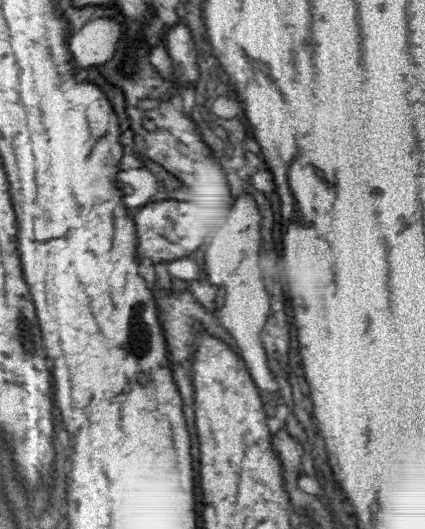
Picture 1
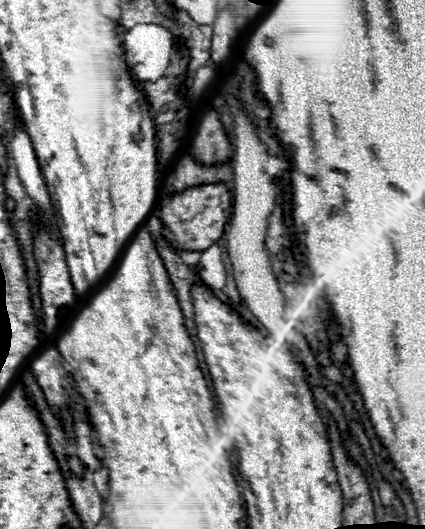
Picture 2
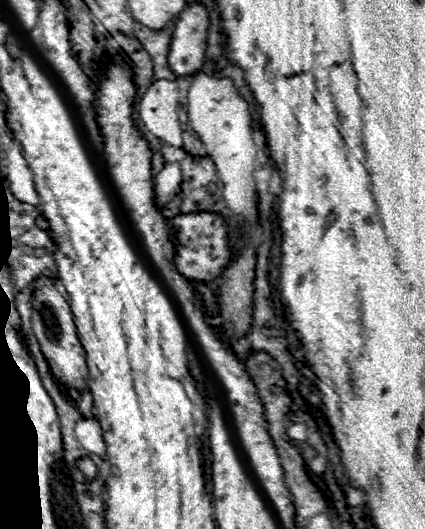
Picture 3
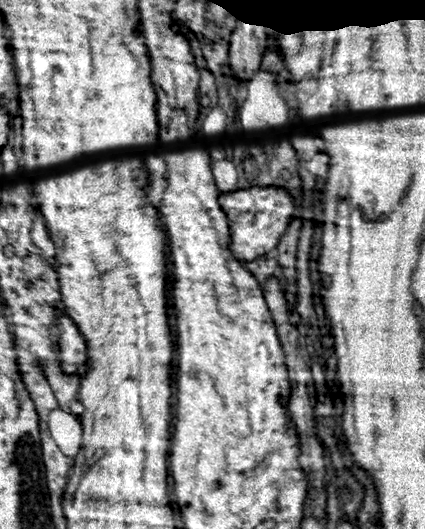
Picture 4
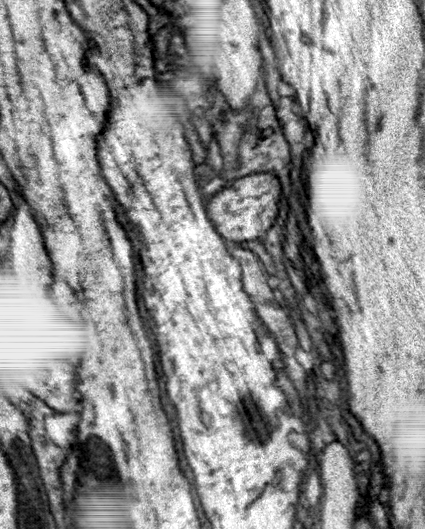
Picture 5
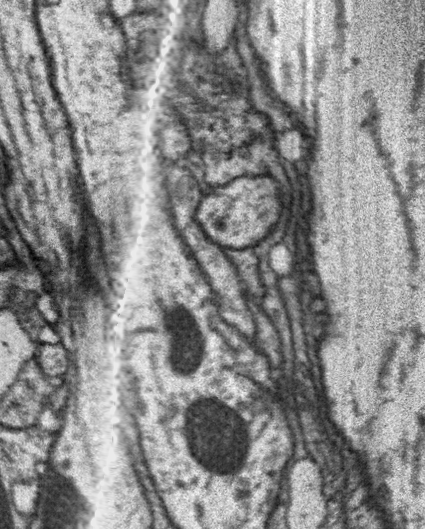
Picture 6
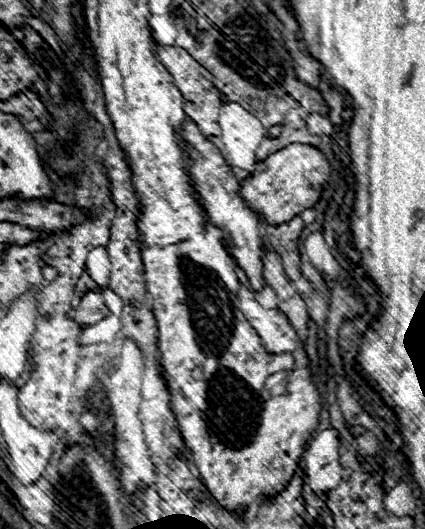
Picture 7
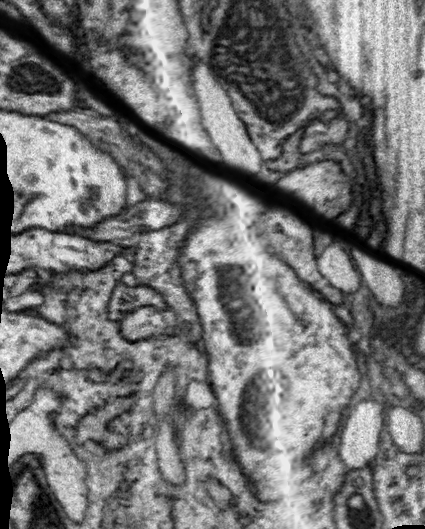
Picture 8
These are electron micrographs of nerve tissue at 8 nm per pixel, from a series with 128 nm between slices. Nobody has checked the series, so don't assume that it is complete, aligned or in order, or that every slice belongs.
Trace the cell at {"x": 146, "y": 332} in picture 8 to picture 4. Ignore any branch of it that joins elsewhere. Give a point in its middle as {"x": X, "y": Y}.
{"x": 74, "y": 350}

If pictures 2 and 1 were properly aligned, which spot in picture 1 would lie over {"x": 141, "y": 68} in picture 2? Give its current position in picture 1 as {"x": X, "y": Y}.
{"x": 96, "y": 49}

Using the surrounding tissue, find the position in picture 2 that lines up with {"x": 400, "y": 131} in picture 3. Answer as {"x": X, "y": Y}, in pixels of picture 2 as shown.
{"x": 408, "y": 93}

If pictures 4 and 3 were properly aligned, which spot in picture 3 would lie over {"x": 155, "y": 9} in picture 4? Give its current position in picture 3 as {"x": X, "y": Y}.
{"x": 86, "y": 12}

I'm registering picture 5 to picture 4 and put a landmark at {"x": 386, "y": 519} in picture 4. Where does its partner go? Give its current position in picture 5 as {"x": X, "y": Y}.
{"x": 382, "y": 484}

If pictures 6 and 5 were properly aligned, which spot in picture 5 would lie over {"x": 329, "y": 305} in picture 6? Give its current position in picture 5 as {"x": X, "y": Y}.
{"x": 350, "y": 285}

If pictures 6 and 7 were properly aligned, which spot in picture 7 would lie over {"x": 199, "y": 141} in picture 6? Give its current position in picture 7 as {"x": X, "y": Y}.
{"x": 225, "y": 121}

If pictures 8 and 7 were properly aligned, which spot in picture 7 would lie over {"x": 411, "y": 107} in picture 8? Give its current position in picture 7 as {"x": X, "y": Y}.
{"x": 409, "y": 103}

